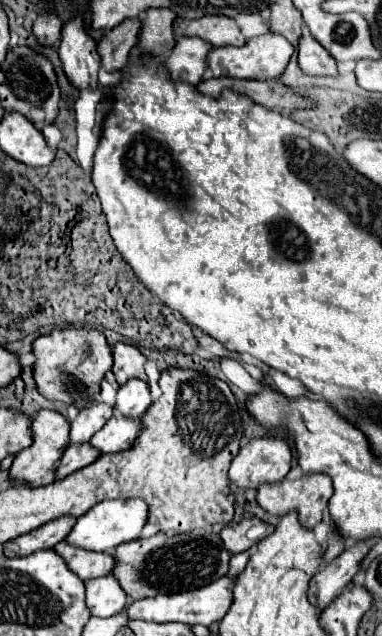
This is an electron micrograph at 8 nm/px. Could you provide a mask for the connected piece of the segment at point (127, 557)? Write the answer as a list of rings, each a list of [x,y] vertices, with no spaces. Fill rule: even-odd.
[[[213,532],[175,534],[175,536],[155,534],[151,538],[141,538],[141,540],[125,542],[125,546],[117,546],[113,556],[117,558],[117,570],[113,570],[113,576],[121,582],[123,590],[133,600],[201,588],[225,576],[231,558],[219,534]]]

